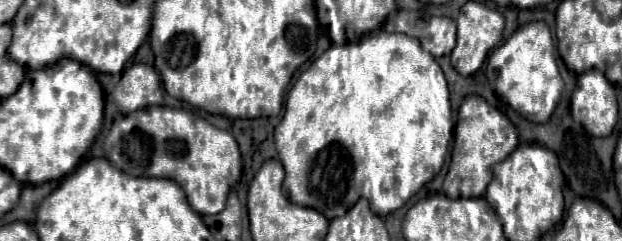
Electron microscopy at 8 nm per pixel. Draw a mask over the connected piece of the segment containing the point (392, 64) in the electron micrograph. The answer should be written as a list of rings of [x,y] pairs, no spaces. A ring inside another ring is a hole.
[[[385,30],[369,32],[365,34],[359,42],[347,42],[343,46],[331,46],[325,50],[295,82],[295,86],[287,94],[285,102],[285,116],[275,128],[275,148],[279,152],[279,160],[283,164],[285,178],[283,181],[283,192],[285,196],[299,204],[299,206],[309,206],[321,212],[325,218],[333,220],[335,216],[343,216],[359,198],[367,198],[371,204],[371,210],[379,216],[387,216],[389,212],[401,208],[419,188],[429,182],[443,166],[449,142],[453,139],[453,120],[451,120],[451,104],[449,104],[449,88],[447,80],[443,76],[441,66],[435,62],[435,58],[421,48],[417,38],[405,36],[405,34],[391,34]]]

